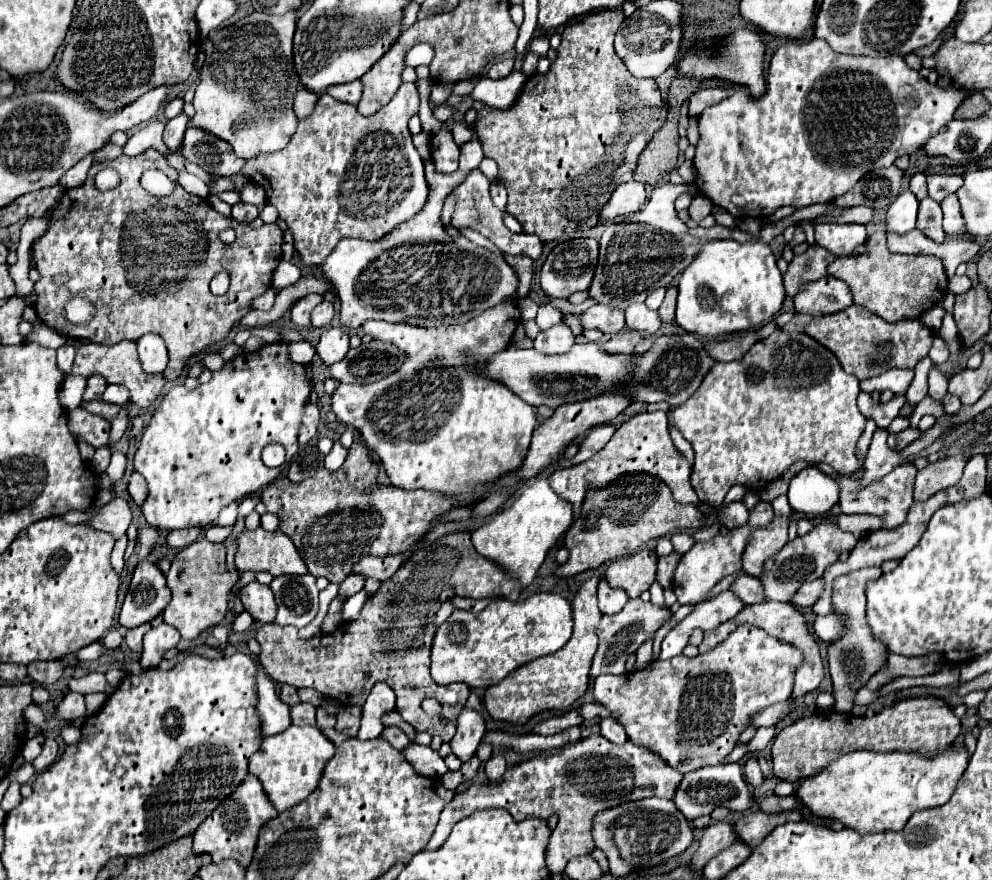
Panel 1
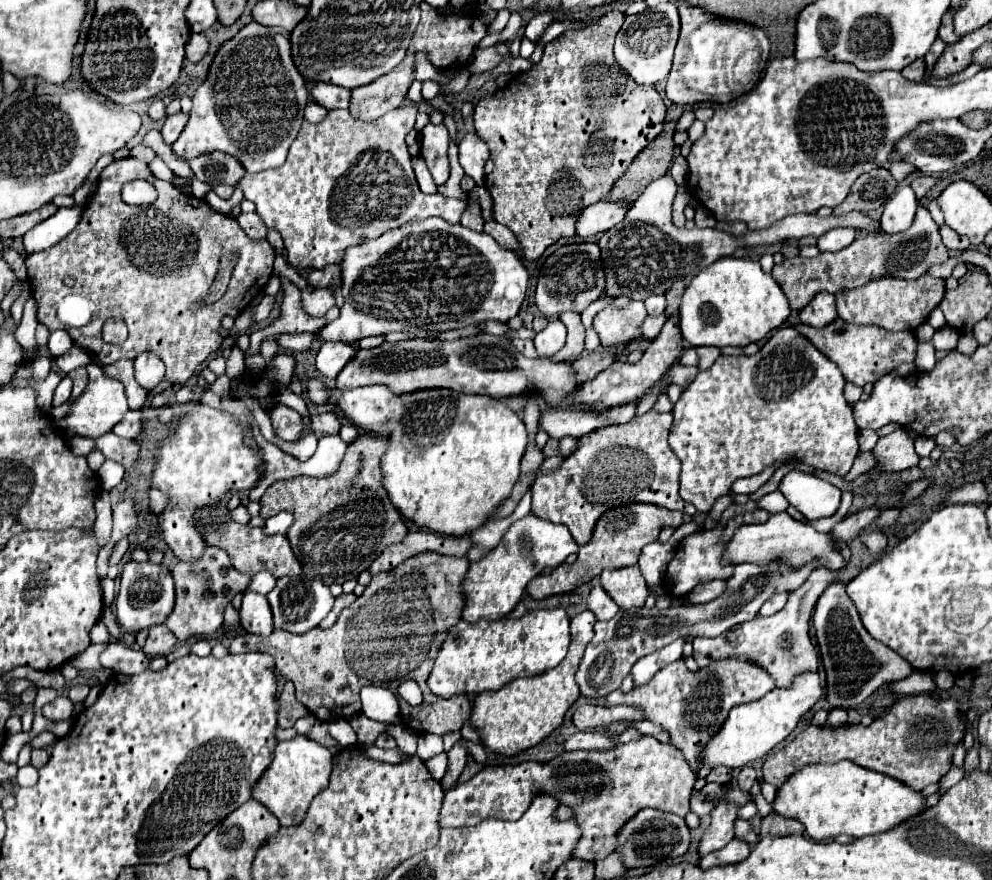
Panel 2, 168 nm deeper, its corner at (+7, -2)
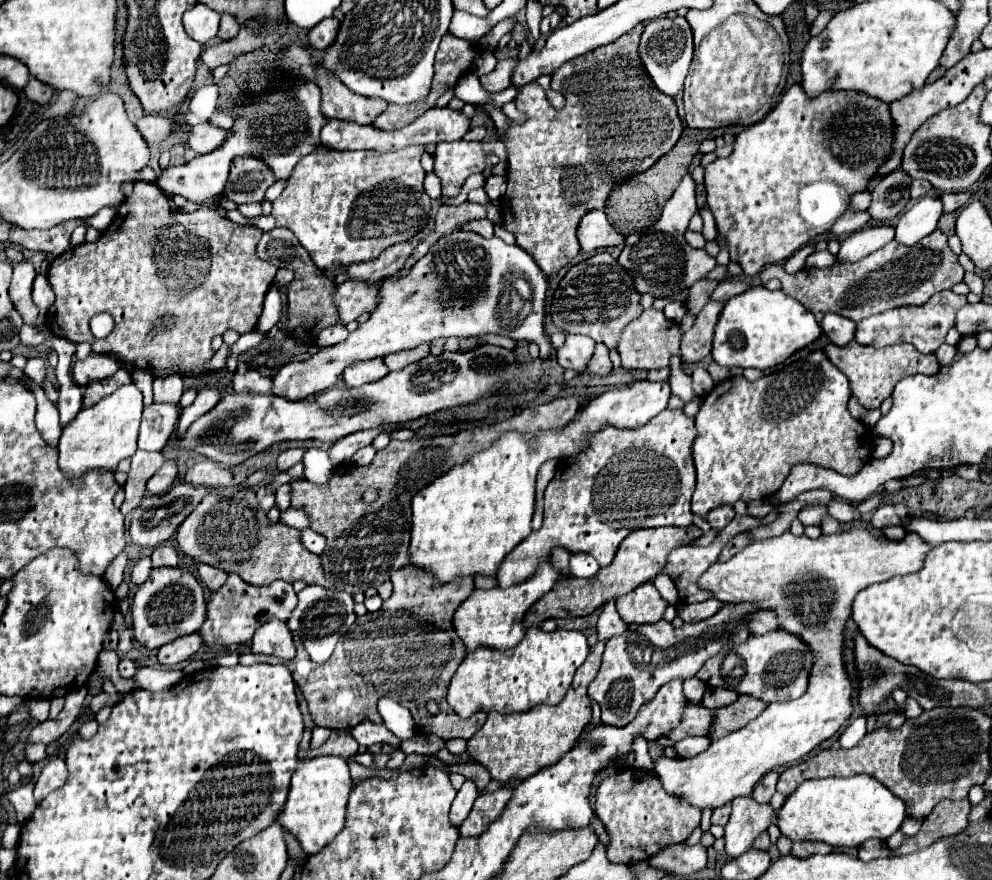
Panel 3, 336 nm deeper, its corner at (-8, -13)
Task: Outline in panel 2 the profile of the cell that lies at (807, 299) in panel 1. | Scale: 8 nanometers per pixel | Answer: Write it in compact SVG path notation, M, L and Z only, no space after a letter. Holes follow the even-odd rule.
M817 293L813 297L813 301L809 303L809 307L801 309L799 313L801 323L809 325L809 327L825 327L829 323L833 323L837 319L837 311L835 311L835 295L829 293Z

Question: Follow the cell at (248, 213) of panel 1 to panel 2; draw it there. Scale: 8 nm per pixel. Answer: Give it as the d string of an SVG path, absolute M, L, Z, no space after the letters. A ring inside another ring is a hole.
M241 213L237 217L237 221L239 221L241 229L247 233L247 237L251 241L267 239L267 227L265 227L265 223L261 221L261 217L257 213Z

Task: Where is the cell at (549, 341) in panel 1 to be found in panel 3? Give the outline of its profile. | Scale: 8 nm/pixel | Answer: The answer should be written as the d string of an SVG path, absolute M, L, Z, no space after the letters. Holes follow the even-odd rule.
M568 334L564 346L560 346L556 350L556 360L562 368L582 370L594 352L594 344L596 342L592 342L592 338L588 338L588 336Z

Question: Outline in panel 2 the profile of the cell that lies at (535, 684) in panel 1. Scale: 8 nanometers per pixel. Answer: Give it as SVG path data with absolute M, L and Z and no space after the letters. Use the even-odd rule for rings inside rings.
M589 609L579 613L571 621L569 653L561 661L561 665L557 665L555 669L551 669L543 675L515 679L499 691L487 691L487 693L479 693L475 697L473 713L471 713L469 721L471 721L471 727L477 731L479 739L493 753L513 757L513 755L541 743L563 723L565 713L579 699L579 687L575 683L575 673L577 673L577 667L581 663L587 643L593 639L593 625L595 625L595 615Z

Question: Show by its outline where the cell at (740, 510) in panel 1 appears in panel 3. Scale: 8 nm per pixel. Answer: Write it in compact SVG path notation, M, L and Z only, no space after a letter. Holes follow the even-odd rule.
M718 506L716 510L712 510L712 514L708 514L706 516L706 520L710 522L710 526L714 528L714 530L722 530L732 518L734 518L734 508L732 506Z

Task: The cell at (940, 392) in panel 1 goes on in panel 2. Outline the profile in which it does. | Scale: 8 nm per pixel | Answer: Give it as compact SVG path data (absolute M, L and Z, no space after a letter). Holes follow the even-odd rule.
M923 341L917 347L917 357L915 357L915 367L919 371L931 371L935 367L937 359L935 359L935 347L931 341Z

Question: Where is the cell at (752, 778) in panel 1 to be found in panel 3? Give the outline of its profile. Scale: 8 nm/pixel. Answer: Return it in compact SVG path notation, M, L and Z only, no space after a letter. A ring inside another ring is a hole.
M770 772L768 776L764 776L764 778L756 784L756 788L754 788L754 792L752 792L752 798L754 798L756 802L762 802L762 804L770 802L772 794L776 792L776 782L778 782L778 772Z

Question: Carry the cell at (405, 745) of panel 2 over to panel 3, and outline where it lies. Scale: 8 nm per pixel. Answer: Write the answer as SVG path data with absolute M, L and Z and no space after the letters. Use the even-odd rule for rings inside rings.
M370 720L360 722L356 728L352 728L352 736L356 738L358 744L362 746L372 746L372 744L390 744L390 746L400 746L402 740L396 738L394 734L390 734L386 730L386 726L382 724L374 724Z

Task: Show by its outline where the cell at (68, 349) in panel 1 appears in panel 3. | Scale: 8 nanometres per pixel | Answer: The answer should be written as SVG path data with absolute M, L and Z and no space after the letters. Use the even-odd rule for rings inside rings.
M90 354L86 360L80 360L72 366L72 378L76 384L84 386L92 380L104 380L112 376L122 364L114 356L102 356L102 354Z

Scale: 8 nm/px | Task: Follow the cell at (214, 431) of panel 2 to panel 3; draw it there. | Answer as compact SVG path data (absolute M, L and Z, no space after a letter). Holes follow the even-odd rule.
M196 562L194 566L196 566L202 582L204 582L212 592L218 590L218 588L226 582L226 576L228 576L228 574L226 574L224 570L218 570L218 568L208 566L208 564L204 564L204 562Z

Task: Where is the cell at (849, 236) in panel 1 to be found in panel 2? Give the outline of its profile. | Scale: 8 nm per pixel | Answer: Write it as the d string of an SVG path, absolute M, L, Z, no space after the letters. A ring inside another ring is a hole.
M833 229L833 231L827 231L825 235L819 237L819 251L841 251L843 247L851 245L853 239L857 235L857 229Z

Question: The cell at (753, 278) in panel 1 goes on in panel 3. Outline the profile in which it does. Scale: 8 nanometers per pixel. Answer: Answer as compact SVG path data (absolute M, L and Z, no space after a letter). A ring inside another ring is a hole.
M752 286L744 294L736 294L726 300L714 328L712 358L720 366L728 368L740 366L766 370L784 362L790 354L814 342L820 334L822 328L800 302L786 296L782 290Z

